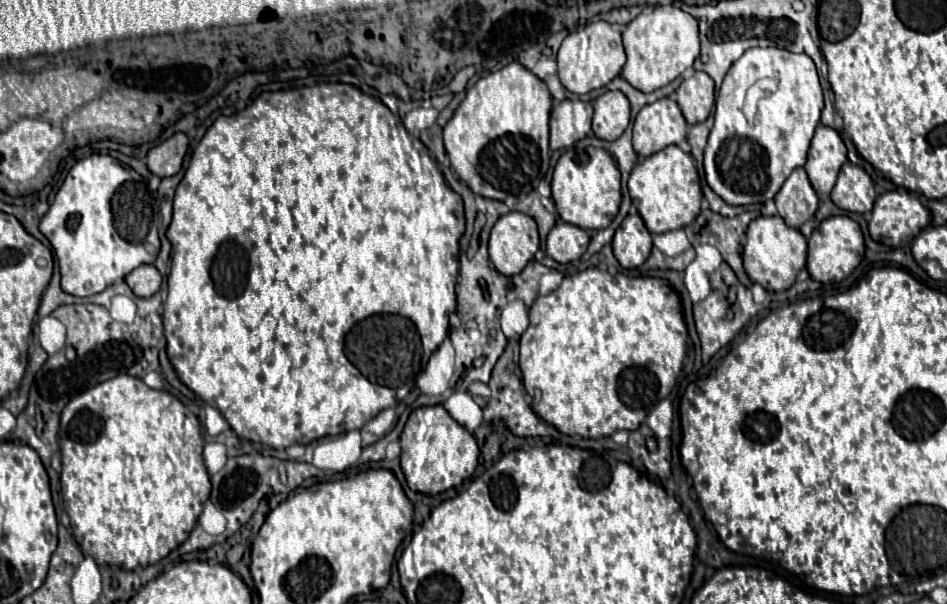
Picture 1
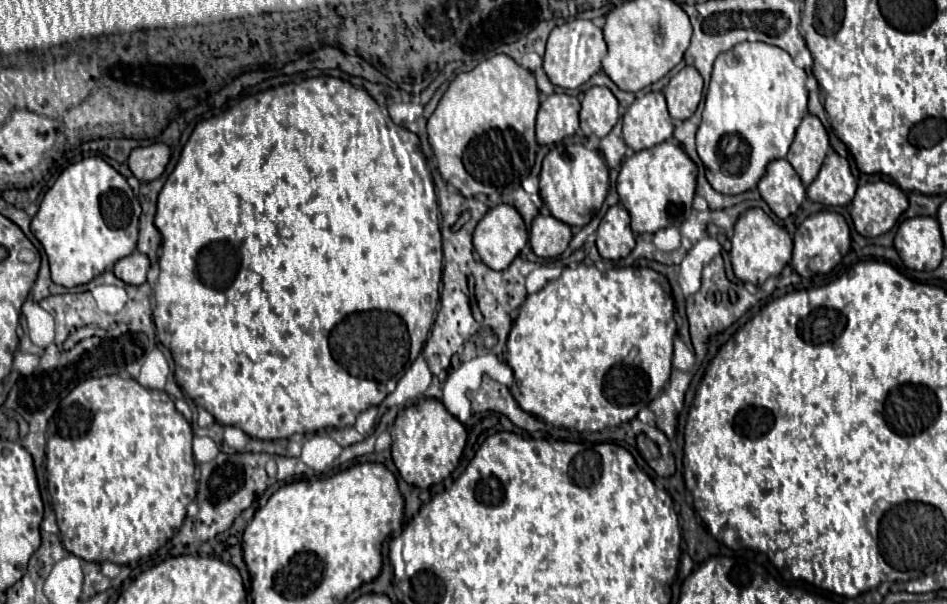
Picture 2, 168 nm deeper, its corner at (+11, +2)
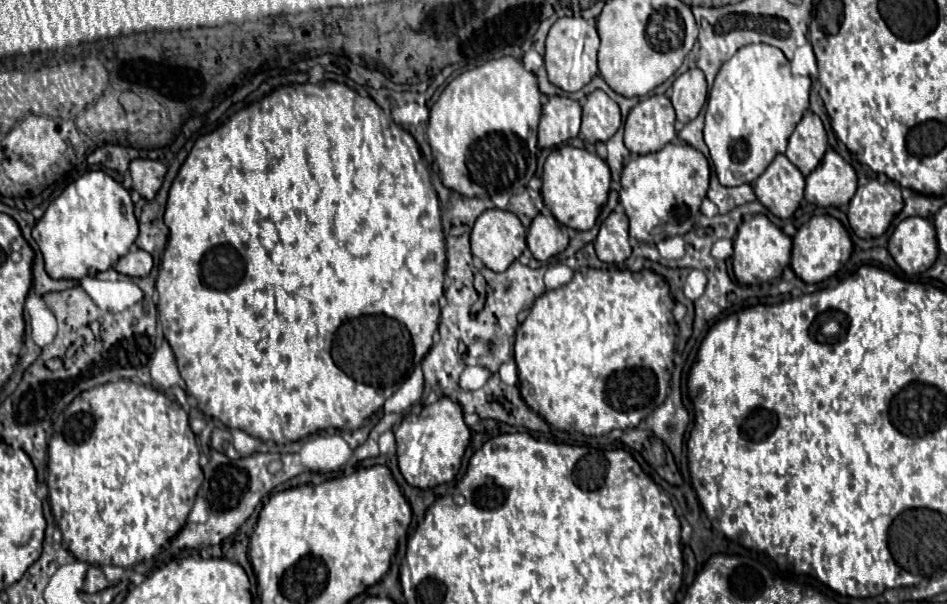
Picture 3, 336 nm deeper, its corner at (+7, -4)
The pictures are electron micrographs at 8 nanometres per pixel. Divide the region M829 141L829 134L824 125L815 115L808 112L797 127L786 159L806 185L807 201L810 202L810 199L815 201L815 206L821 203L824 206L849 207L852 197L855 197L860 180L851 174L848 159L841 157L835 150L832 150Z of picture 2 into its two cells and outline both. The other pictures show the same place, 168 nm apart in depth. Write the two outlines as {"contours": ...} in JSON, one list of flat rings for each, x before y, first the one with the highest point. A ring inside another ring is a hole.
{"contours":[[[810,112,803,117,786,155,806,186,811,184,830,150,828,131]],[[828,150,819,174,806,186,807,201,815,201,815,206,821,203,824,206,849,207,860,183,851,172,848,159,835,150]]]}

